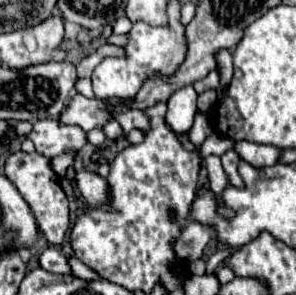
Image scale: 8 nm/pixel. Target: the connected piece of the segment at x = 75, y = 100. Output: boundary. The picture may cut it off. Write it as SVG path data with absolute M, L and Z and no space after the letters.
M72 91L66 107L58 115L58 121L62 125L78 125L86 131L94 127L102 127L110 119L110 115L104 111L104 105L106 105L104 101L86 99L84 95Z

